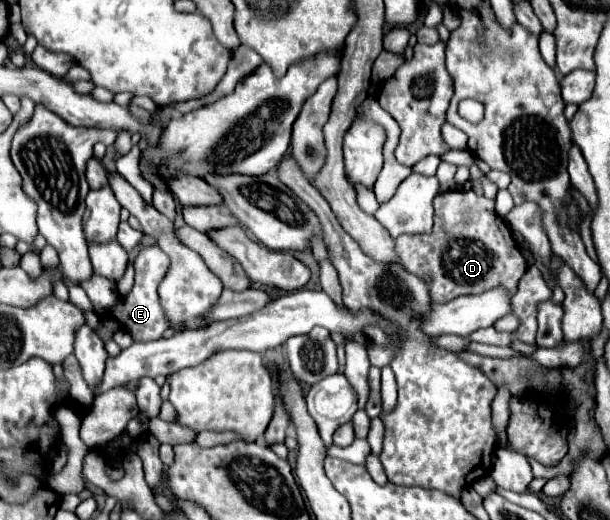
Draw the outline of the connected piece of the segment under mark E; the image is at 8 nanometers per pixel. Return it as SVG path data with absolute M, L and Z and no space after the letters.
M157 245L143 247L135 257L135 285L129 291L129 295L125 295L117 303L115 311L109 311L109 317L117 321L133 337L133 341L155 341L163 337L163 333L171 327L169 319L165 319L165 311L157 295L157 287L163 275L167 275L167 271L169 271L169 257Z

